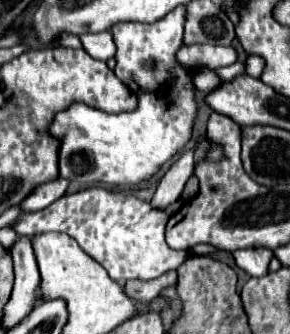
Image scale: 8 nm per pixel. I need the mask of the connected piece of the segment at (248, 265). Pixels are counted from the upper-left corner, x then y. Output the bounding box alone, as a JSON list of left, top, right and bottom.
[234,248,274,276]

